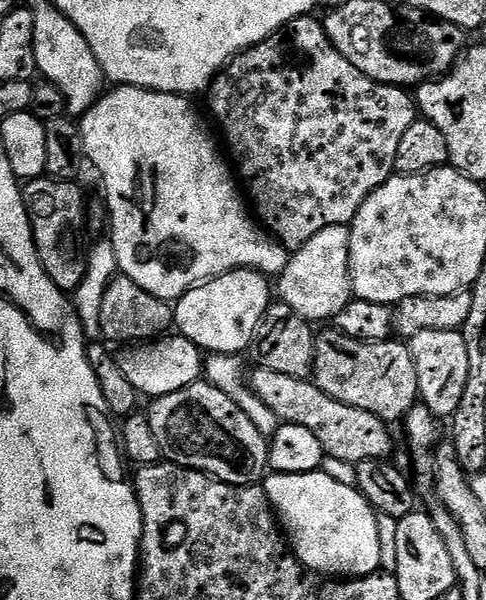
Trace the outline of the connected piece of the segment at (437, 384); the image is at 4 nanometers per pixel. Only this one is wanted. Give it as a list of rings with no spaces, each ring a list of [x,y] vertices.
[[[422,331],[410,338],[407,346],[414,359],[414,371],[418,371],[419,400],[437,419],[451,419],[461,402],[469,374],[469,352],[463,332]]]

